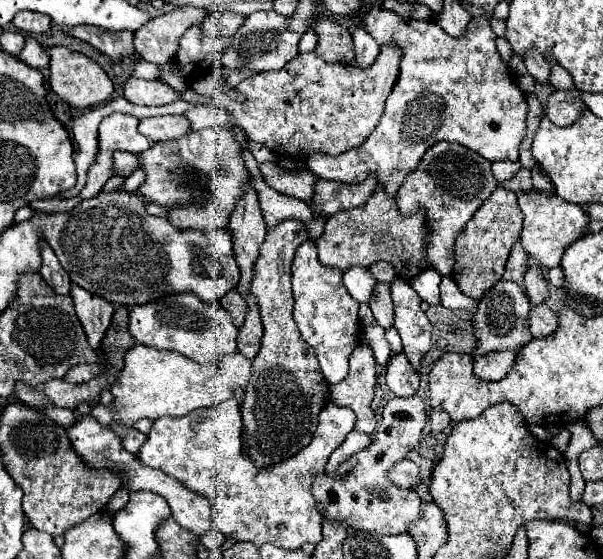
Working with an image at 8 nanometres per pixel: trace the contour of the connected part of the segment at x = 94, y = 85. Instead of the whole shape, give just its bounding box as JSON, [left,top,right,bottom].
[47,47,113,109]

